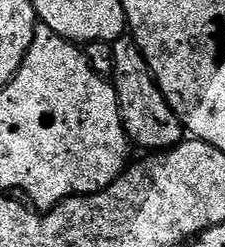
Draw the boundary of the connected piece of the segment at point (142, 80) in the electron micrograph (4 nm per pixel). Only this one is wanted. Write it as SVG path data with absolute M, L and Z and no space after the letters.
M133 37L117 38L114 48L114 73L112 85L118 97L122 122L126 125L126 136L135 147L143 146L146 152L170 150L183 141L182 121L174 115L168 100L158 87L145 56L135 44Z

